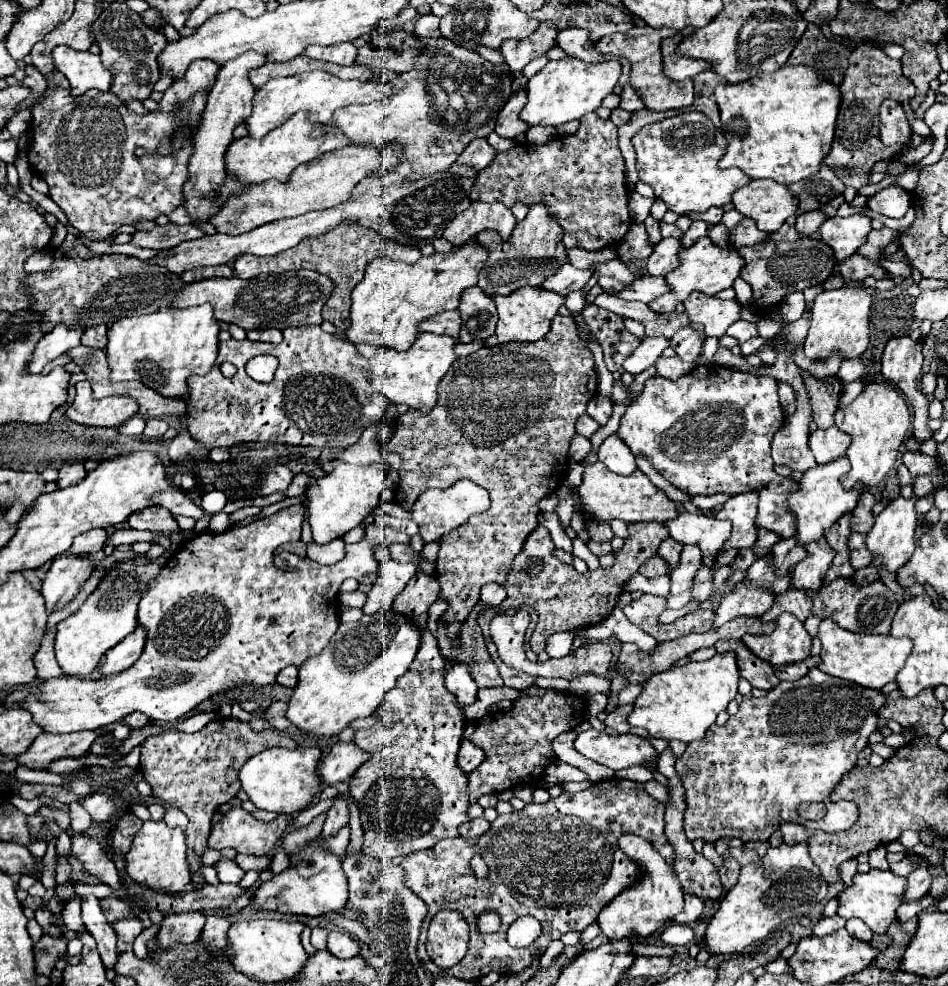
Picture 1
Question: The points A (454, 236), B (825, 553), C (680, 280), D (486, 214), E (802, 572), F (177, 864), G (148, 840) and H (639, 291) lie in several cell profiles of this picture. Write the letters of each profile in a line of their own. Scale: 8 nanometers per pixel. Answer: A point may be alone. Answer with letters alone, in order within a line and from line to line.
A D
B E
C
F G
H

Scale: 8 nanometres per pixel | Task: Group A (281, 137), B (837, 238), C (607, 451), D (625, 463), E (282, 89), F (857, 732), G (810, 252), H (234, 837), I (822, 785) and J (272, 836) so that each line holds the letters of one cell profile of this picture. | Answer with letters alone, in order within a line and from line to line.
A
B
C D
E
F I
G
H J

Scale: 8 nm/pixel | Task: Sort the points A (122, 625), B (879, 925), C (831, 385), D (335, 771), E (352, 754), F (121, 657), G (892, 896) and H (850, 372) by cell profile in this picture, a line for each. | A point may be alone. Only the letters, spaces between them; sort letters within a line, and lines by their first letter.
A
B G
C
D E
F
H

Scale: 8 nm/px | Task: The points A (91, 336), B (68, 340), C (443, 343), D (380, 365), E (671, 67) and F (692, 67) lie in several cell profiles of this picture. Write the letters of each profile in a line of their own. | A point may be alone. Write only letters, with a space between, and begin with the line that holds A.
A
B
C D
E F

